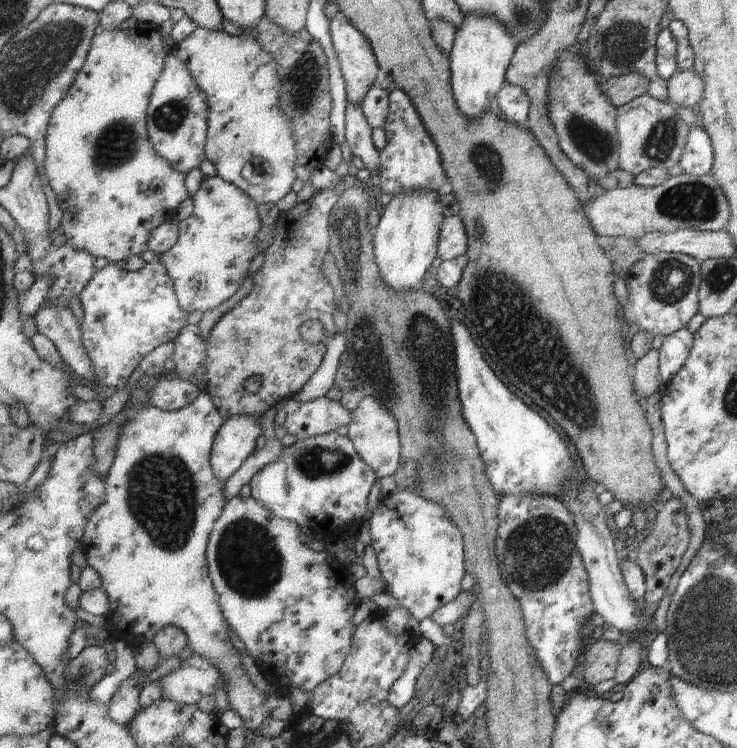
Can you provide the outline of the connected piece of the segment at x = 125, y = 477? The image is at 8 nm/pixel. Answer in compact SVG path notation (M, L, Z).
M203 391L193 404L177 411L166 411L153 405L141 406L139 412L125 422L123 434L119 436L117 456L106 477L105 500L89 518L81 548L88 567L95 568L104 578L101 588L110 599L109 641L122 639L136 646L154 642L161 628L183 628L188 635L190 649L221 668L227 682L230 707L239 712L244 727L258 732L269 718L292 725L296 715L292 702L284 693L279 691L269 698L249 680L239 652L229 638L231 627L224 618L220 597L209 573L209 540L228 503L225 484L217 478L212 467L213 444L225 421L207 391Z

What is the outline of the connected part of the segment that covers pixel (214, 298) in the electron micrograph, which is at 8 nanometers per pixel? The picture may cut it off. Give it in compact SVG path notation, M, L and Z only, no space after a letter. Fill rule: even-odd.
M221 176L202 178L199 189L193 194L193 215L179 224L179 239L177 244L161 255L161 263L165 265L169 276L172 277L176 288L177 300L180 300L181 308L187 314L200 310L205 313L229 300L247 278L247 272L251 270L251 264L255 256L259 254L259 232L263 228L263 222L257 212L257 204L252 201L241 188L230 184Z

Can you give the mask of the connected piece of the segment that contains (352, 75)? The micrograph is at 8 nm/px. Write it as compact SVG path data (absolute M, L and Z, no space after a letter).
M337 14L330 21L330 31L332 34L333 48L337 54L337 60L341 64L341 72L345 78L345 86L347 86L348 102L361 105L365 100L369 88L373 87L380 81L383 71L380 69L380 64L377 61L376 54L373 51L369 39L358 28L355 28L345 14Z

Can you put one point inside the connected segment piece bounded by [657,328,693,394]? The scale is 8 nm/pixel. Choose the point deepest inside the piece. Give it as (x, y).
(674, 349)

